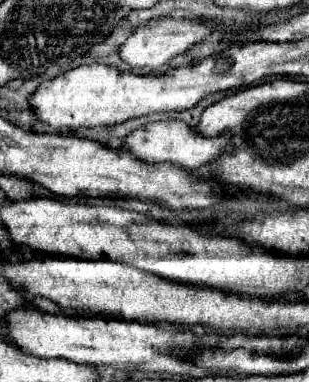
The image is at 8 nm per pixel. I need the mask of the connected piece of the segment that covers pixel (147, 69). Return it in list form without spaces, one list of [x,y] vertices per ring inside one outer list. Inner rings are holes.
[[[160,18],[160,20],[152,20],[144,26],[140,26],[134,34],[130,34],[130,38],[120,46],[120,56],[124,62],[128,62],[134,70],[142,72],[142,74],[162,74],[162,68],[170,58],[174,58],[176,54],[186,52],[190,46],[194,46],[196,42],[200,42],[202,38],[206,38],[212,32],[210,26],[202,26],[198,20],[176,20],[176,18]]]

